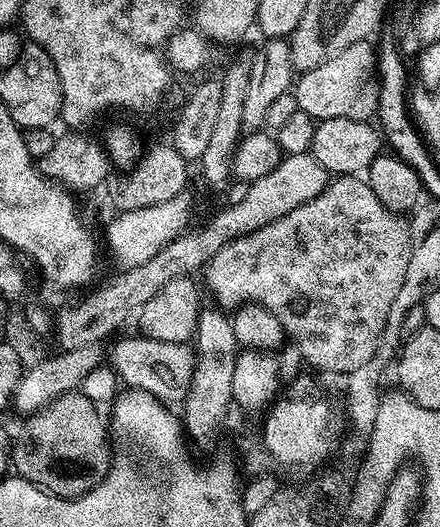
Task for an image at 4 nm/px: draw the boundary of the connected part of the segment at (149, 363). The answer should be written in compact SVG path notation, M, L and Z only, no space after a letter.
M135 335L120 340L112 351L110 363L119 380L129 388L140 389L169 405L181 404L191 389L196 365L195 348L189 343L166 343Z

